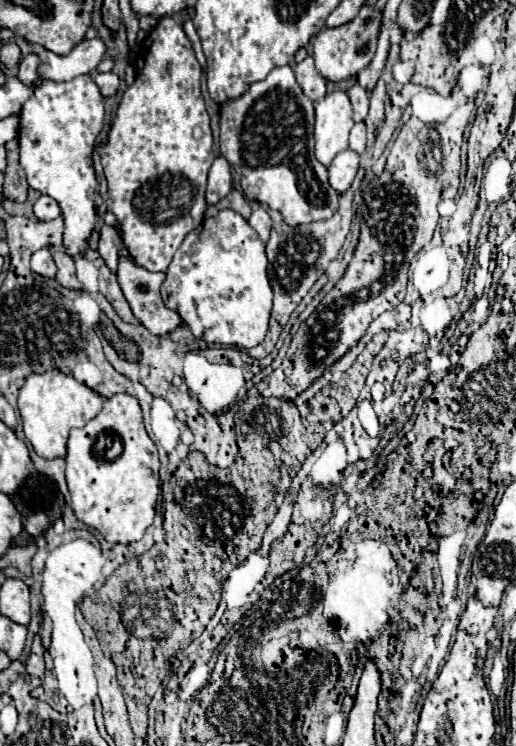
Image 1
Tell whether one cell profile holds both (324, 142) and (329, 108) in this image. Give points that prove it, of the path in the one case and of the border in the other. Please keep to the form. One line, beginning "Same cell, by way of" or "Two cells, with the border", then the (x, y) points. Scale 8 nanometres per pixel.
Same cell, by way of (330, 125)

